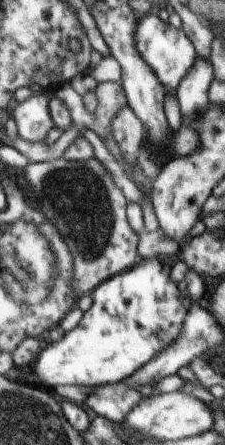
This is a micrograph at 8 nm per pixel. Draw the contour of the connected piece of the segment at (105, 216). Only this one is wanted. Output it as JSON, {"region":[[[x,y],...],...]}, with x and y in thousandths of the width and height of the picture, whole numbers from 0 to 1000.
{"region":[[[418,353],[378,364],[316,364],[267,355],[218,364],[138,364],[102,382],[102,402],[120,411],[107,434],[116,461],[200,492],[209,503],[231,501],[244,508],[333,578],[324,640],[338,658],[360,665],[409,658],[462,631],[529,618],[556,604],[600,600],[618,530],[591,515],[573,515],[582,503],[564,488],[573,452],[458,366]]]}

